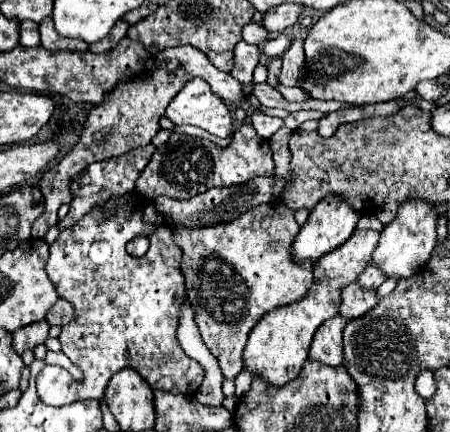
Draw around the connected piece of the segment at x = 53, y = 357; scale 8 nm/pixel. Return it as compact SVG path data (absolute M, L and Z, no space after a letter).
M49 351L43 363L45 363L45 365L59 365L59 367L67 369L67 371L73 375L73 379L75 379L75 381L81 381L81 379L83 379L81 371L79 371L79 369L69 361L69 357L67 357L67 355L63 355L63 353L53 353L53 351Z

